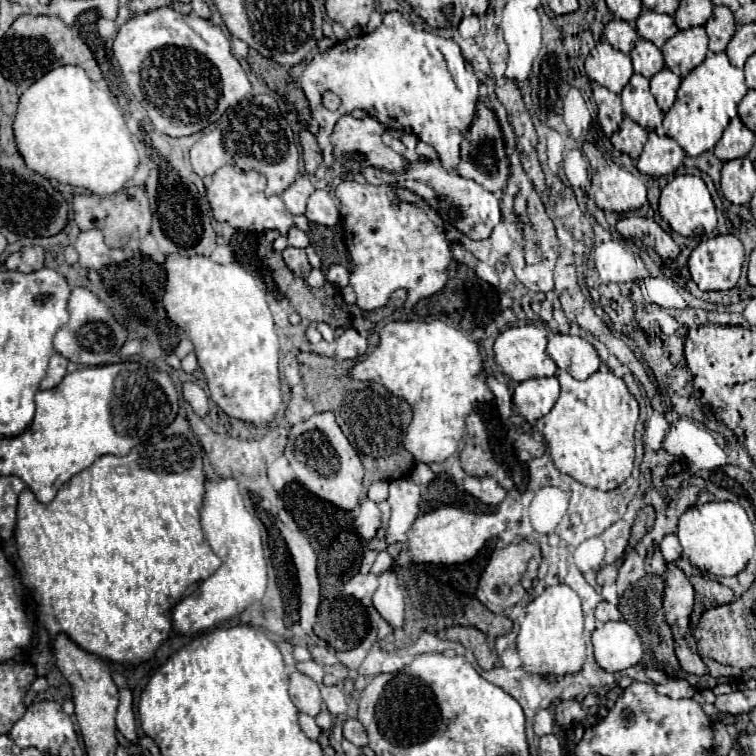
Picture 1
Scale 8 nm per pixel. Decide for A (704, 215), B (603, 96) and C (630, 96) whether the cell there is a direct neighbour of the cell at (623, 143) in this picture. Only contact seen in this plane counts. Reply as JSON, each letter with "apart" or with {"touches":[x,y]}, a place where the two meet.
{"A":"apart","B":{"touches":[619,126]},"C":{"touches":[637,122]}}

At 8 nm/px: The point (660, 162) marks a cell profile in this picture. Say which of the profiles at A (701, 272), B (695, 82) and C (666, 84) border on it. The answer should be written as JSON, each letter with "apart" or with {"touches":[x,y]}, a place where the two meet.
{"A":"apart","B":{"touches":[677,144]},"C":"apart"}

